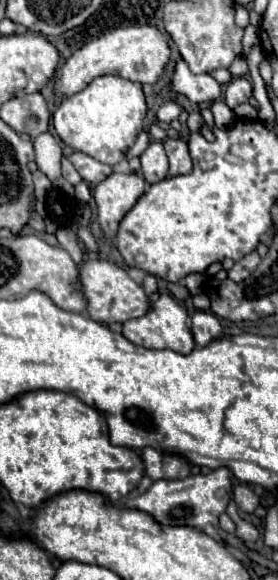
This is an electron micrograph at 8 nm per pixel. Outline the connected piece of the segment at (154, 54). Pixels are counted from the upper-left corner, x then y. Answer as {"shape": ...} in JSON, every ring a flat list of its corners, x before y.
{"shape":[[127,26,115,28,91,42,87,42,81,50,77,50,59,70,59,78,55,84,55,92,59,96,71,96,79,90,87,88,93,78,115,74,139,84,157,84,169,64,171,48,165,36,155,26]]}

